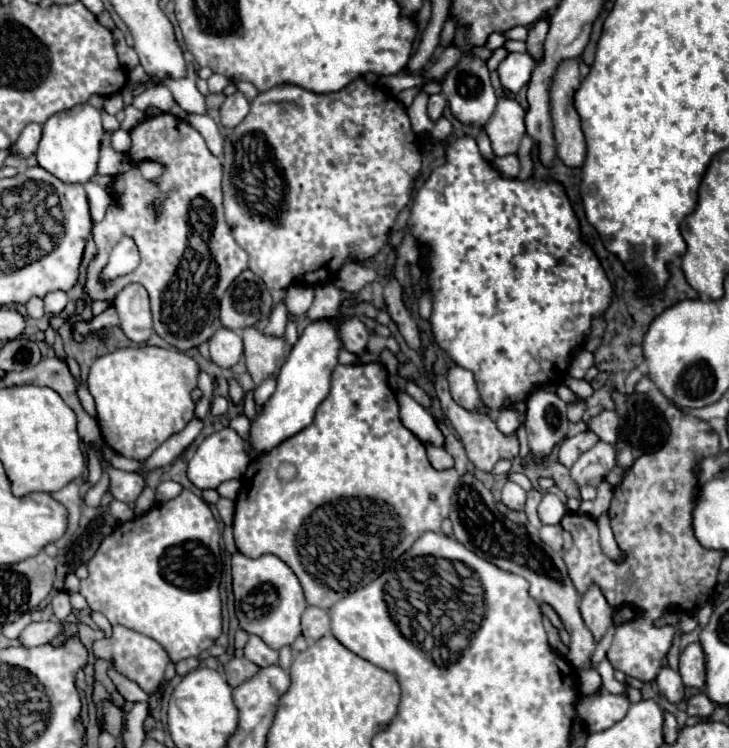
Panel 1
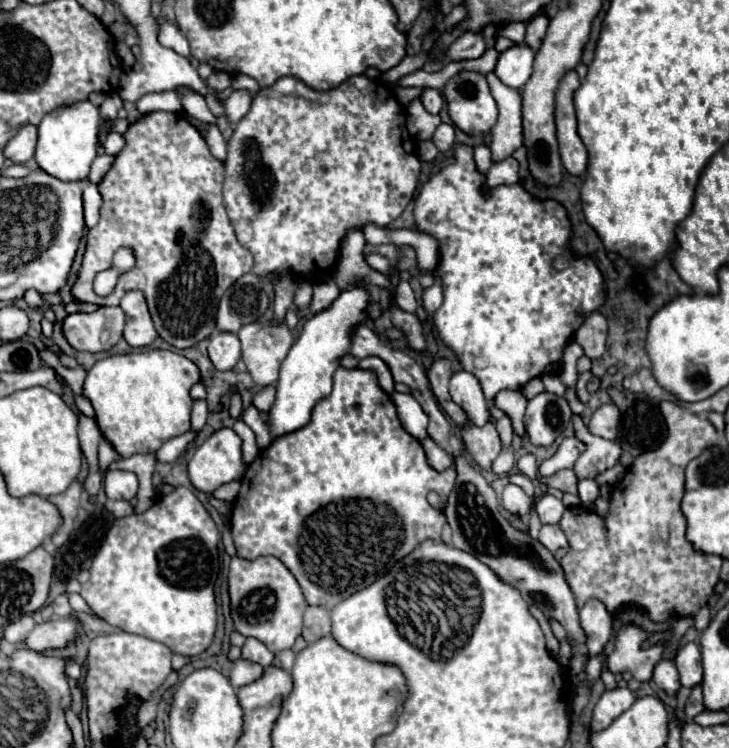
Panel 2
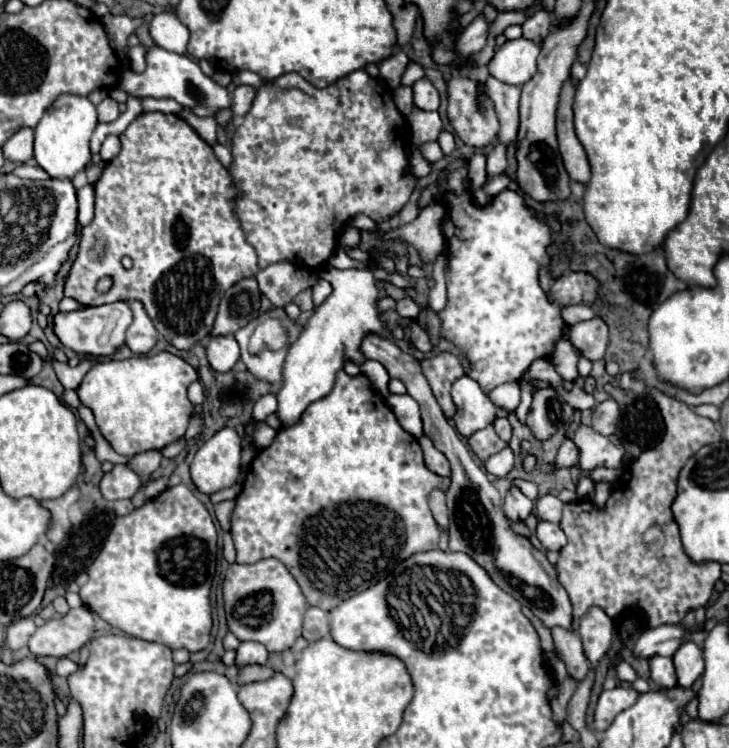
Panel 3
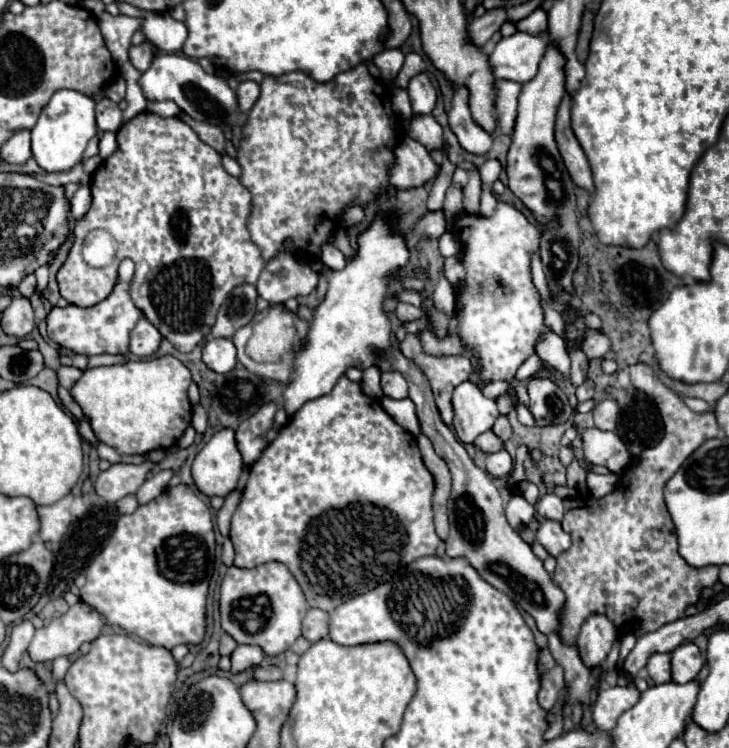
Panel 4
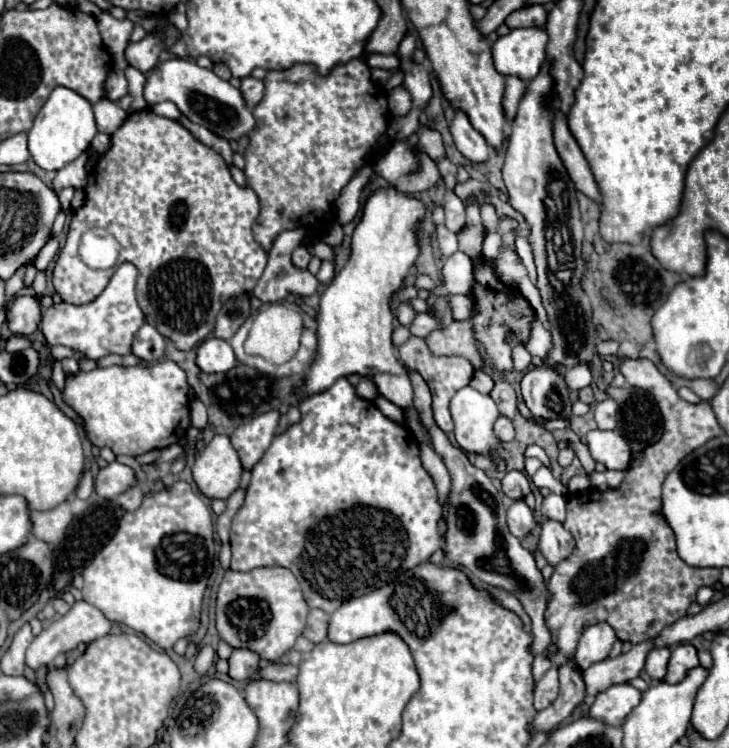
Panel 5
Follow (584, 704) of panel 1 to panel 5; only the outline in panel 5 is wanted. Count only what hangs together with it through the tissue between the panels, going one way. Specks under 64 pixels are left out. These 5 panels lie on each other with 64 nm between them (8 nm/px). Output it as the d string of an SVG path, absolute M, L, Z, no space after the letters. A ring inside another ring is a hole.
M614 684L596 696L594 704L590 706L590 716L604 720L604 724L622 726L624 718L638 706L640 698L640 690L636 690L632 684Z

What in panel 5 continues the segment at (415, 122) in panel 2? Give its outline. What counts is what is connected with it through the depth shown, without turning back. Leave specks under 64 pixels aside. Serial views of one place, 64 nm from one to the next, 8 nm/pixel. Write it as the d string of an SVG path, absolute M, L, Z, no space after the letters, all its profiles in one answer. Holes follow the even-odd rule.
M420 122L418 128L416 128L416 136L418 136L420 146L426 150L426 154L428 154L434 162L446 156L444 144L442 144L442 136L440 136L438 130L434 130L434 128L426 126L424 122Z

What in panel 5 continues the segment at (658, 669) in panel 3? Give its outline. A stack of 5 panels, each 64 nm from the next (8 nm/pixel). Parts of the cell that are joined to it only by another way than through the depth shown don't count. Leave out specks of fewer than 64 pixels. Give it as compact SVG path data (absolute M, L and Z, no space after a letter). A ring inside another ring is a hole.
M654 648L650 650L648 658L646 658L646 672L652 680L660 682L666 674L668 668L668 660L670 660L670 648Z

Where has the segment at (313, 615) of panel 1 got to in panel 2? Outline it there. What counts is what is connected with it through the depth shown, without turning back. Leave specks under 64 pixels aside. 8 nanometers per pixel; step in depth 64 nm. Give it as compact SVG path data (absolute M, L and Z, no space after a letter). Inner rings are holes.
M308 606L304 612L304 630L302 636L306 642L316 642L330 634L330 612L318 606Z

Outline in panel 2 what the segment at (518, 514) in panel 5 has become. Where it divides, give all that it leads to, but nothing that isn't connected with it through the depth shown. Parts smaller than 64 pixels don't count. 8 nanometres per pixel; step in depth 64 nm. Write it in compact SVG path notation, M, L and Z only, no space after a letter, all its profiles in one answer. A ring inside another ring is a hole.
M508 484L502 492L502 506L512 514L528 514L530 510L530 498L524 494L524 490L516 484Z

